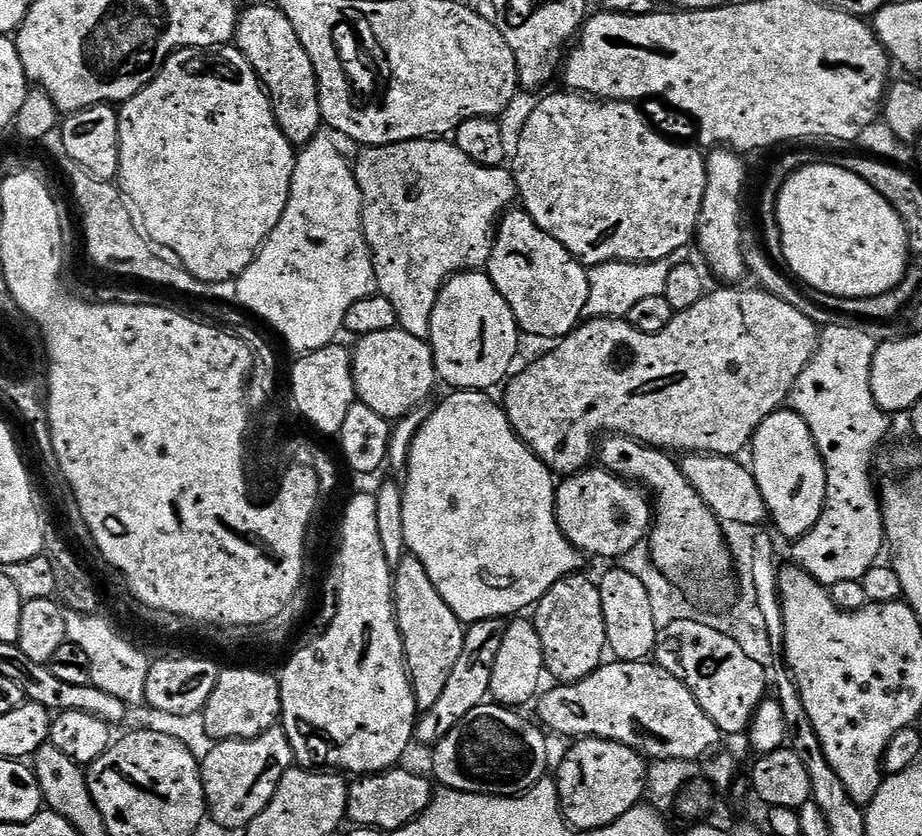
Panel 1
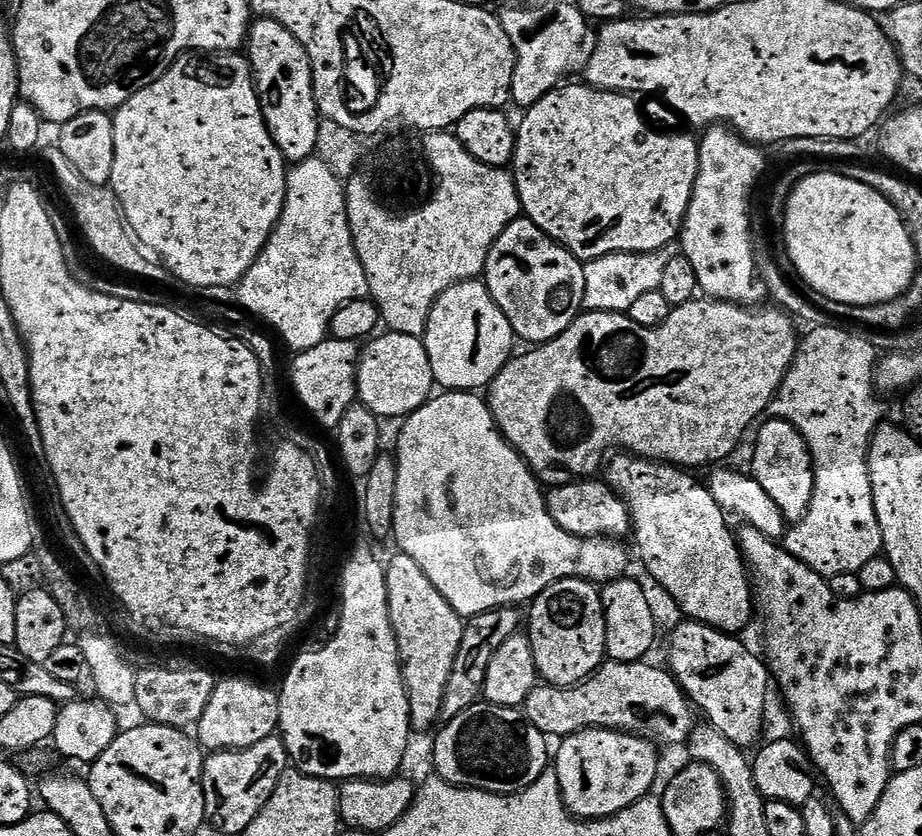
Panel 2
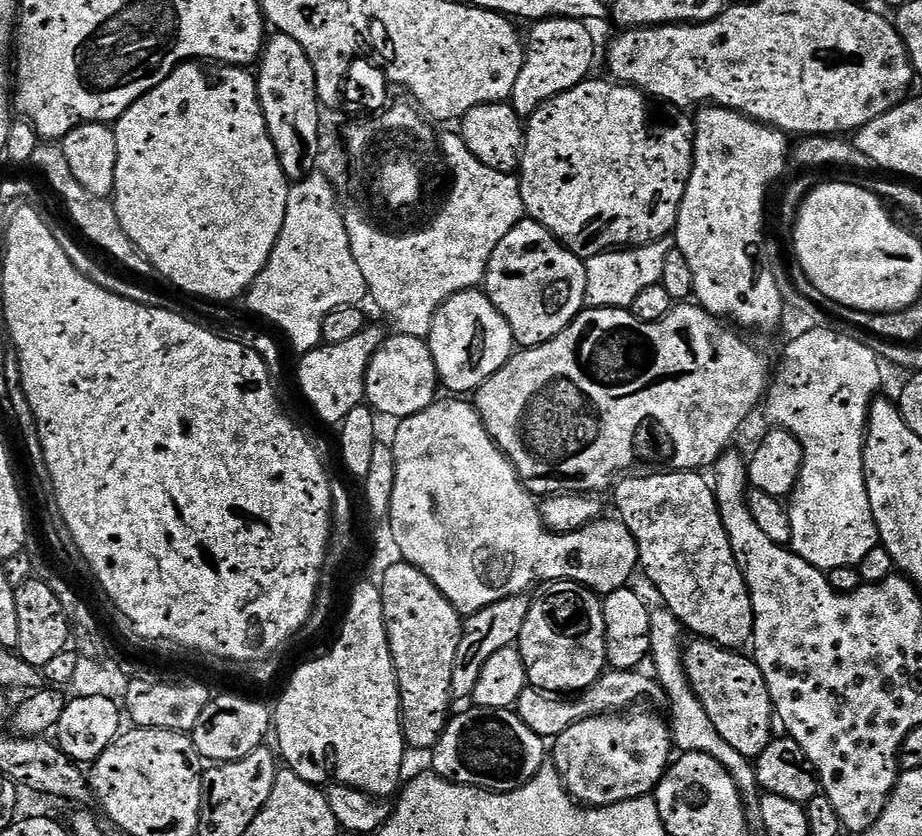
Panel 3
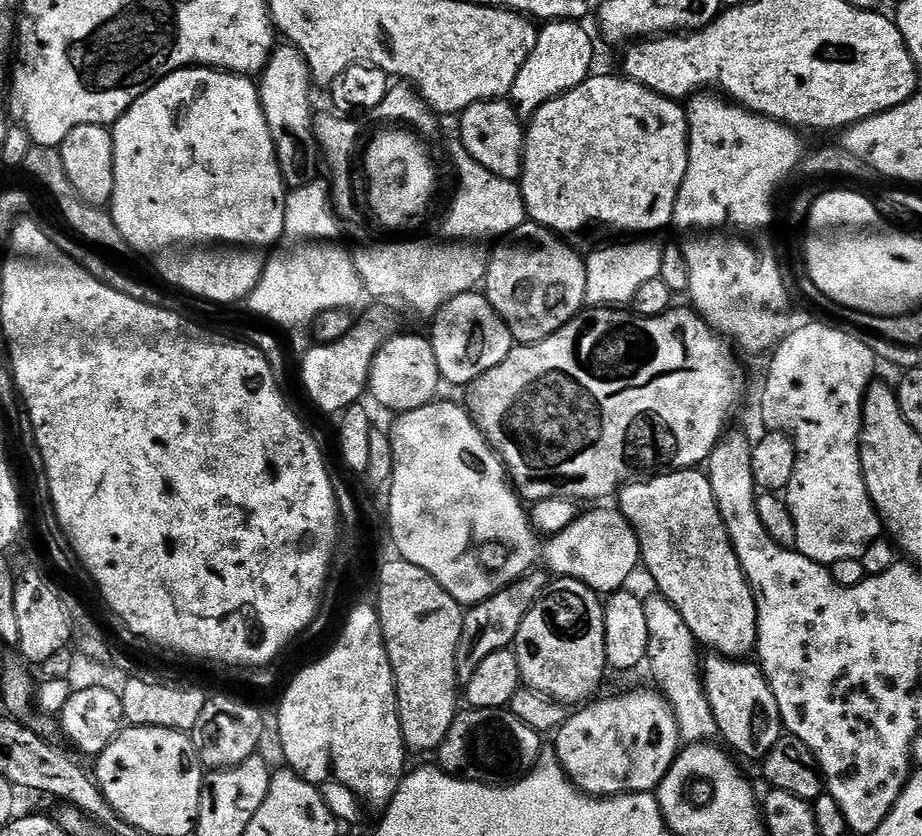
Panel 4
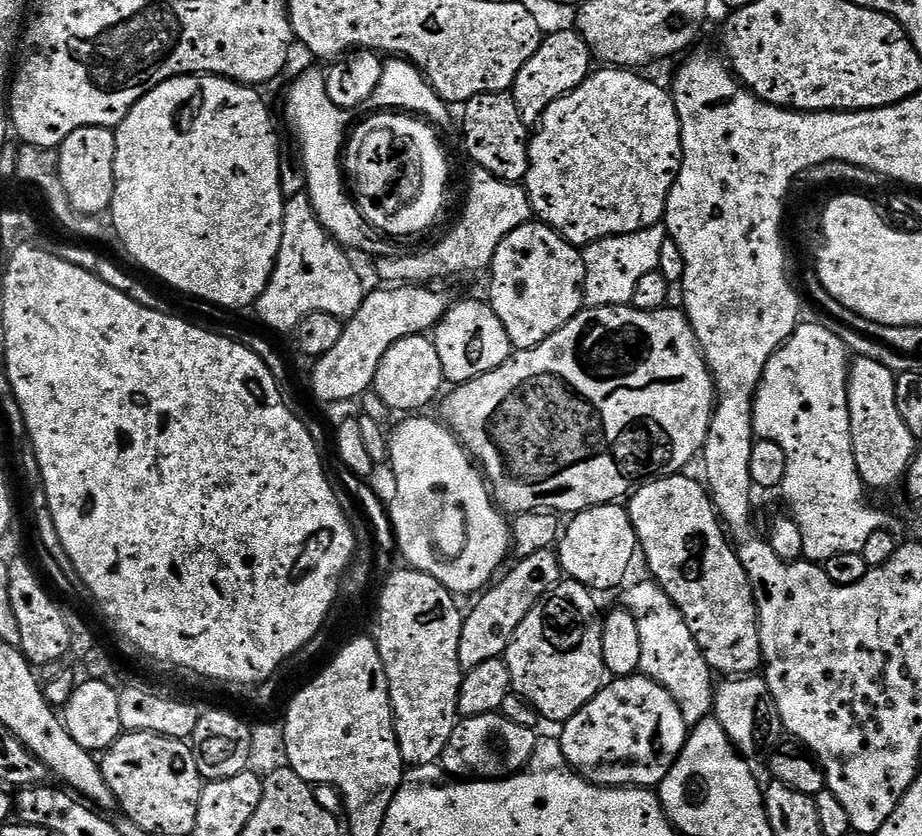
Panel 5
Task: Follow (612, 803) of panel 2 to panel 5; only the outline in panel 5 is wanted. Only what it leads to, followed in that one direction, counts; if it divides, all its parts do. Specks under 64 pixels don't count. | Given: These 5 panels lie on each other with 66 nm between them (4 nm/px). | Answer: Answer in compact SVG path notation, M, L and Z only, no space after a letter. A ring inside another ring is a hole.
M637 674L622 676L605 683L595 696L578 714L563 721L564 728L558 733L562 746L562 754L570 767L585 776L593 784L606 788L646 788L655 789L666 778L666 774L674 766L678 754L688 740L690 726L682 718L682 710L674 702L674 698L658 682L650 677Z

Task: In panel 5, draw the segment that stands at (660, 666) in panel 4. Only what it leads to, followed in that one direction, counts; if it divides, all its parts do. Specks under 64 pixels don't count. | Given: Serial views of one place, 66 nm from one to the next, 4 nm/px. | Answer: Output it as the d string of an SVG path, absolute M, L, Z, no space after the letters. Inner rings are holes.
M645 578L641 584L631 584L623 589L622 604L630 614L634 614L638 622L638 634L642 634L640 672L661 684L670 693L689 726L709 719L716 703L714 683L712 684L714 673L698 642L694 642L694 634L690 634L686 618L682 618L678 606L674 606L672 599L651 579Z

